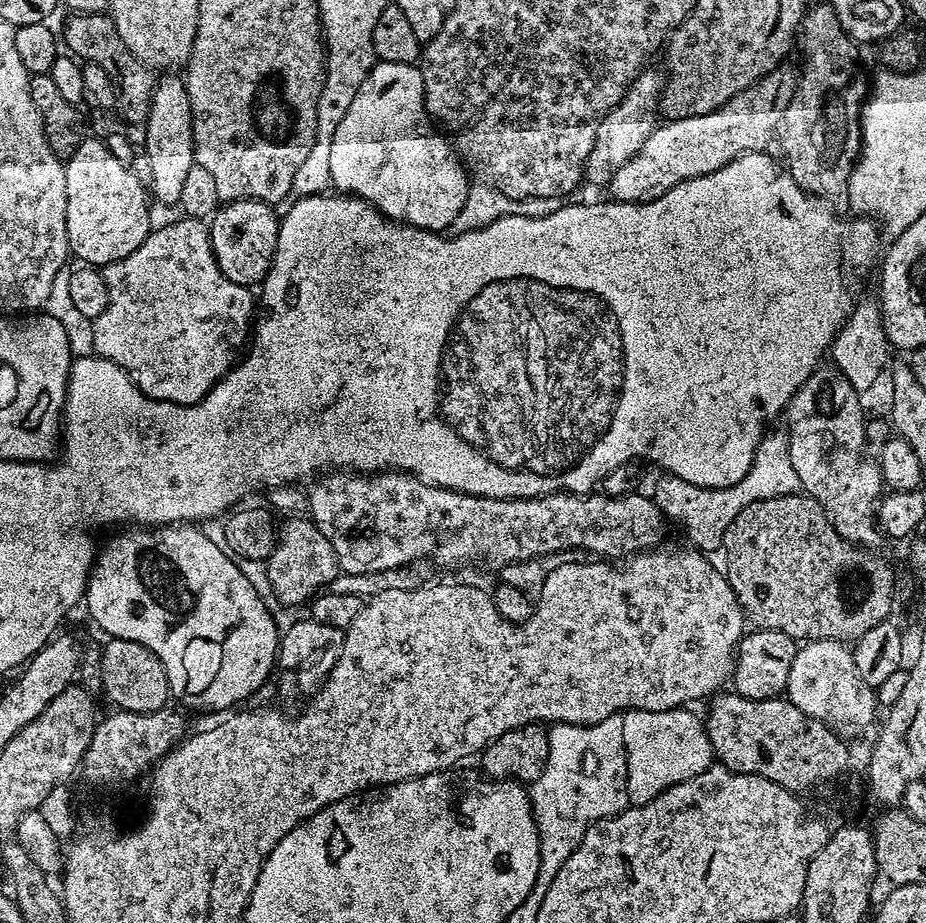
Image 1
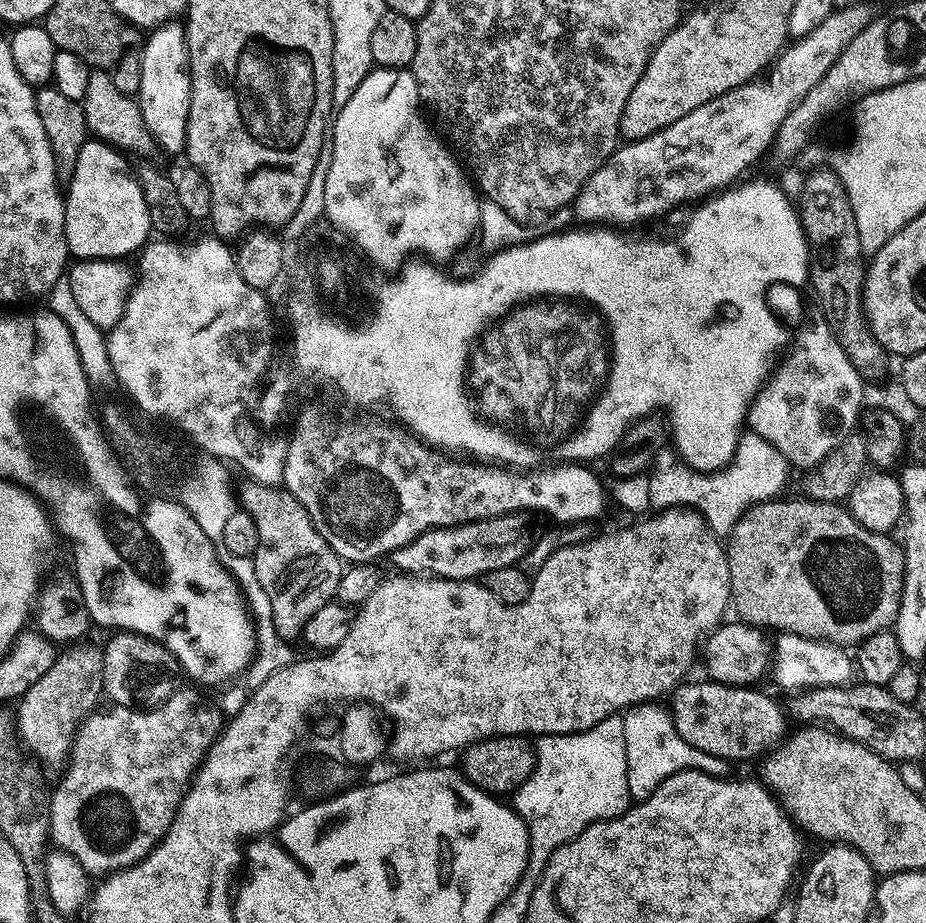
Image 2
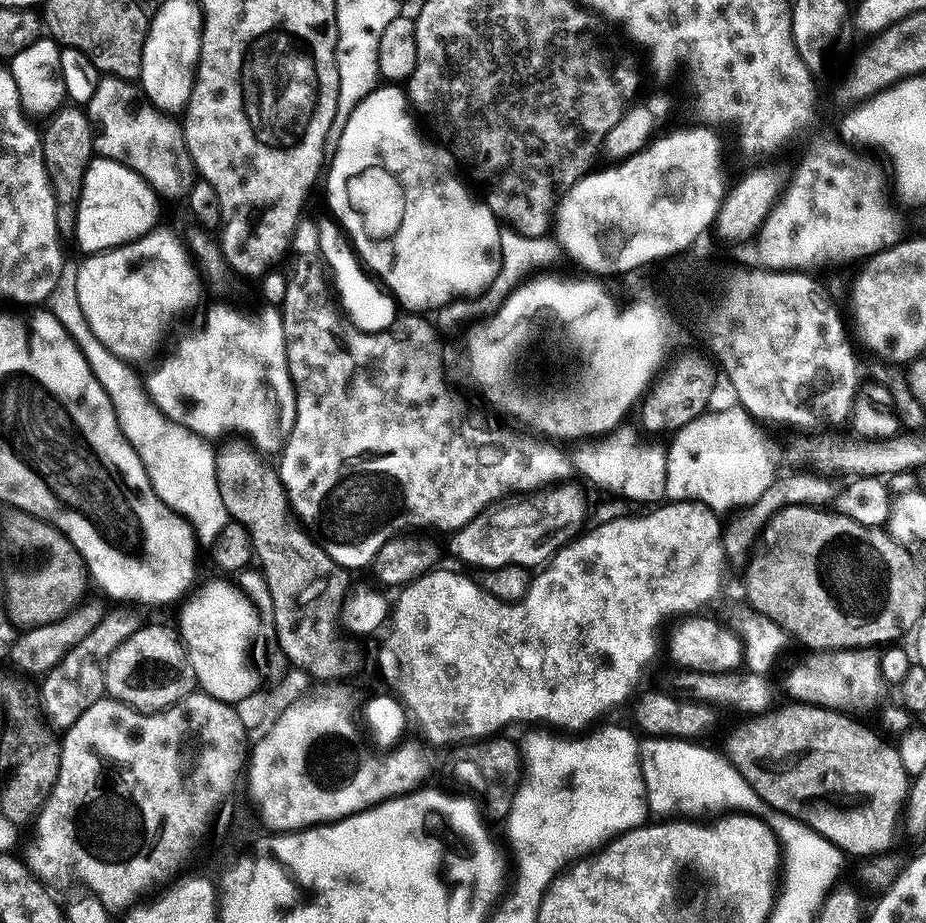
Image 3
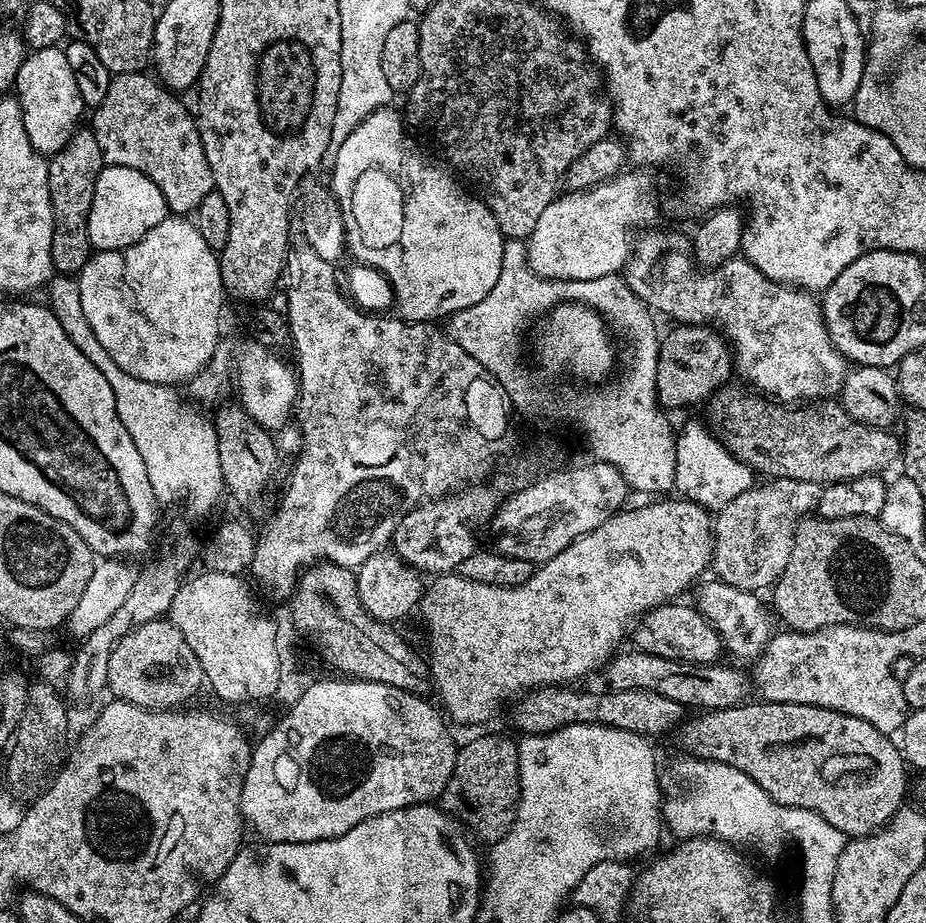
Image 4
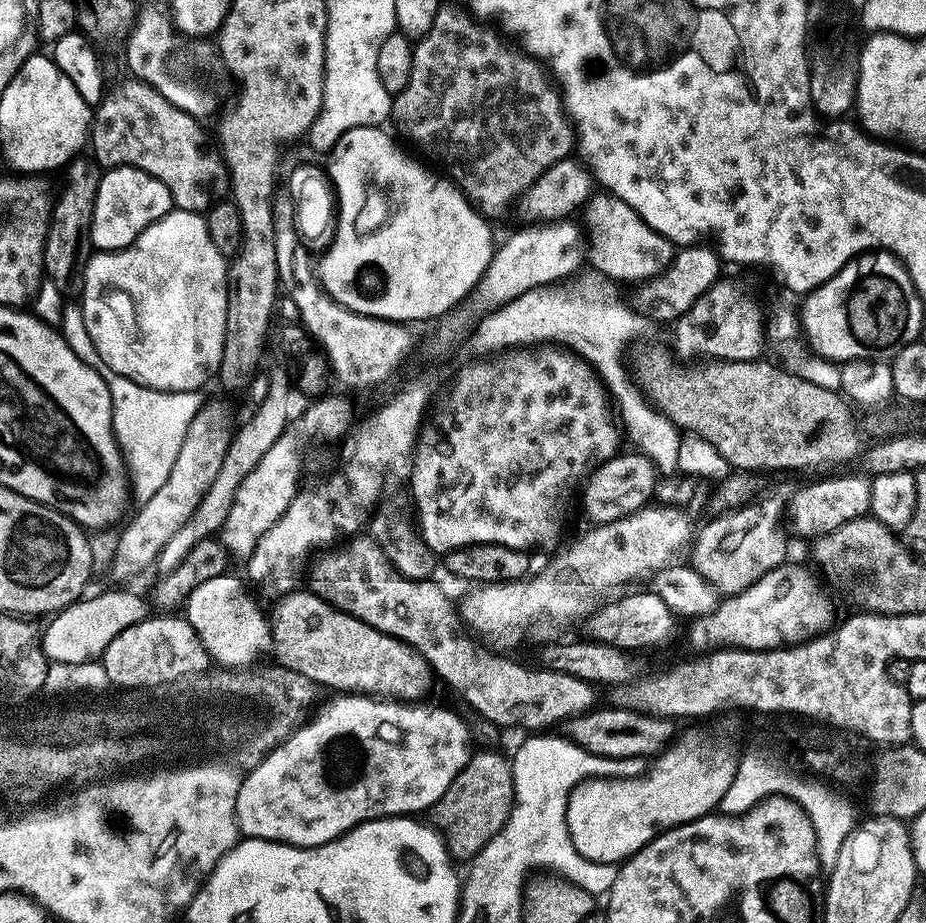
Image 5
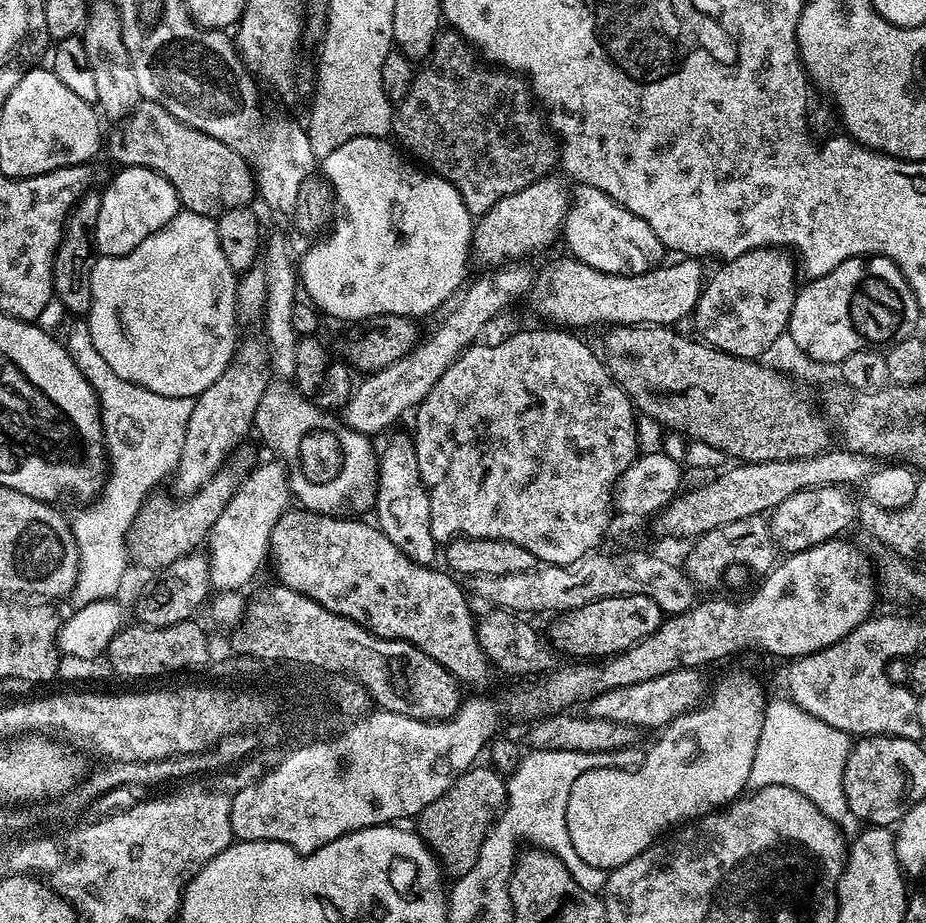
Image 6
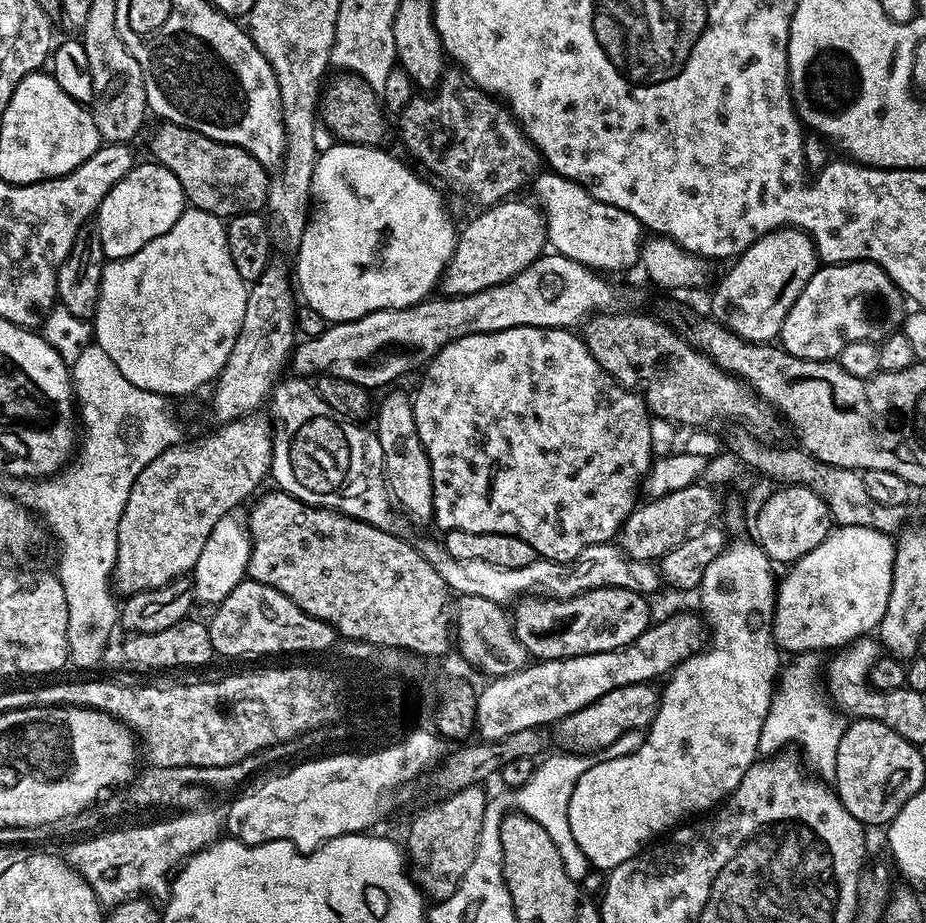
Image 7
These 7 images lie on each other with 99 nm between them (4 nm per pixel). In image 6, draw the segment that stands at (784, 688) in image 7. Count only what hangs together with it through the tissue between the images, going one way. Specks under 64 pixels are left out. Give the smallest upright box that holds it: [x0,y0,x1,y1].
[748,698,860,836]

